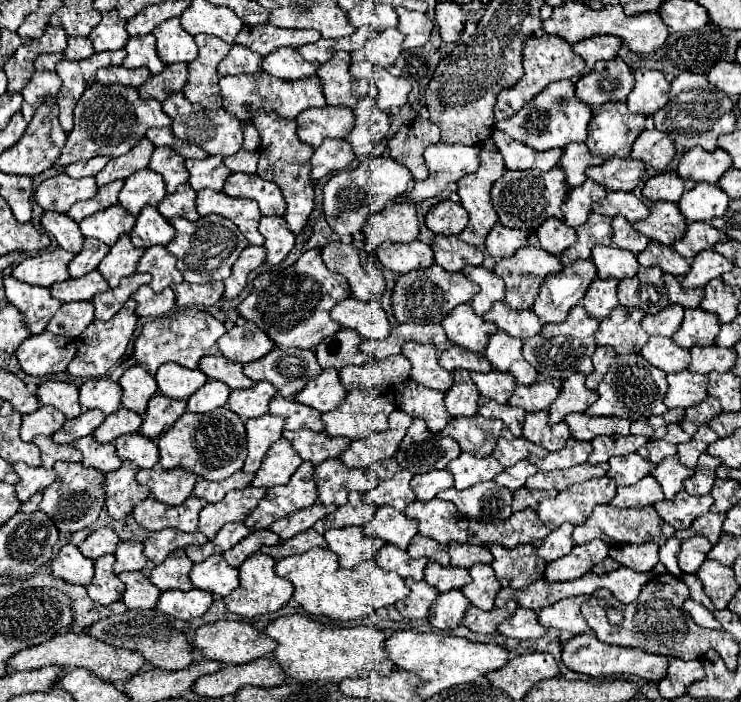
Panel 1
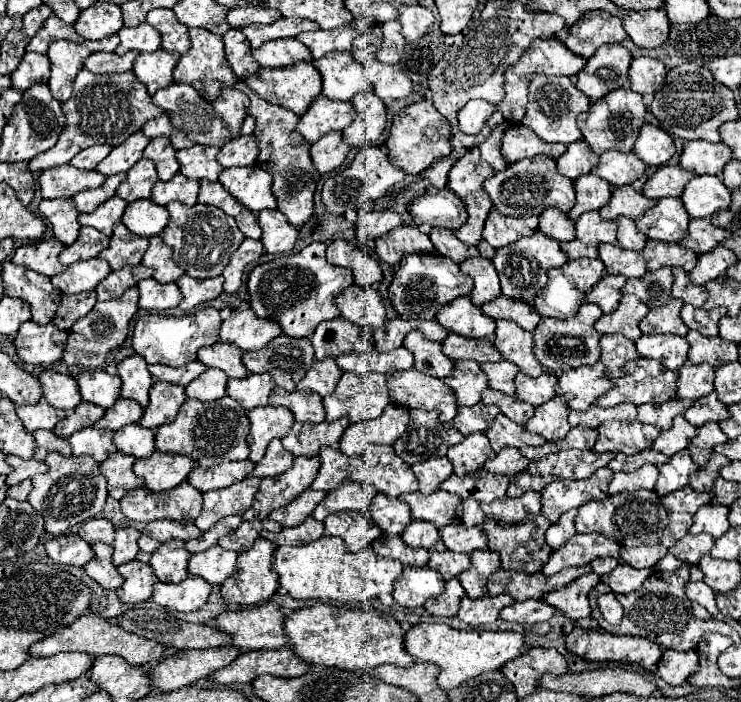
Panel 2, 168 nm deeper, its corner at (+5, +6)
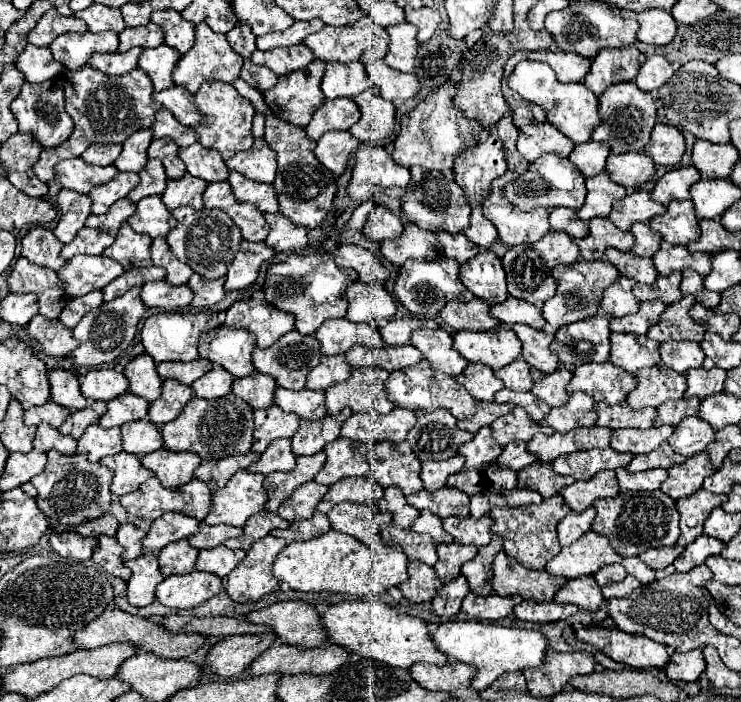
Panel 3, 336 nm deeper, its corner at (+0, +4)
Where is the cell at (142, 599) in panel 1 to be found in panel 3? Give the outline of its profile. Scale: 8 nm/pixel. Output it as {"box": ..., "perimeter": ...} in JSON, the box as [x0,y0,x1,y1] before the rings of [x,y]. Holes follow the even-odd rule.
{"box":[126,554,164,606],"perimeter":[[[142,554],[126,566],[132,570],[132,578],[128,580],[128,602],[134,606],[148,606],[154,600],[154,592],[158,582],[164,580],[158,558],[154,554]]]}

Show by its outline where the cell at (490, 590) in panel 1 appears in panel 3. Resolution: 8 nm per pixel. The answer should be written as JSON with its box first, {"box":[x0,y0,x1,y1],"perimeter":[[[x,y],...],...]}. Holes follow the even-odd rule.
{"box":[462,536,502,596],"perimeter":[[[494,536],[488,546],[482,546],[478,550],[474,560],[468,560],[462,566],[462,574],[466,576],[472,592],[482,594],[482,596],[484,594],[486,596],[492,594],[492,586],[490,586],[490,580],[492,580],[492,560],[494,560],[494,556],[500,550],[502,550],[502,538]]]}

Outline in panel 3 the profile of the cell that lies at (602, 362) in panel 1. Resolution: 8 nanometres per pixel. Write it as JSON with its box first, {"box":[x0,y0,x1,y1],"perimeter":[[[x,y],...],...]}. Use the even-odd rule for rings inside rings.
{"box":[610,334,660,372],"perimeter":[[[612,334],[610,336],[612,350],[610,350],[610,362],[626,368],[628,372],[638,372],[640,368],[654,366],[660,362],[660,344],[650,340],[648,336],[640,334]]]}

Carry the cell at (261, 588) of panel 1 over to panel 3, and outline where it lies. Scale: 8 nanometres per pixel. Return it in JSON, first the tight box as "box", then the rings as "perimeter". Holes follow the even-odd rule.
{"box":[226,536,286,602],"perimeter":[[[266,536],[252,544],[246,558],[234,572],[226,576],[226,592],[236,602],[254,602],[278,588],[278,580],[272,576],[272,564],[286,540]]]}

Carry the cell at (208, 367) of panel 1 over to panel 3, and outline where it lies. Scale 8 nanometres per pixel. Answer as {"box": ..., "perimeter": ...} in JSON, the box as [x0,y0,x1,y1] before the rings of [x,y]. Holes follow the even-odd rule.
{"box":[198,324,256,378],"perimeter":[[[222,324],[206,336],[214,338],[200,340],[198,352],[202,358],[226,368],[234,378],[244,378],[254,372],[252,352],[256,348],[256,340],[250,332],[234,330]]]}

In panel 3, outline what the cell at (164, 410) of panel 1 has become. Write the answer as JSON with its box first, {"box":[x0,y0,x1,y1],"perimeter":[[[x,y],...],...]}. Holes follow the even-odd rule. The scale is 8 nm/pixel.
{"box":[148,380,194,426],"perimeter":[[[164,380],[162,396],[154,400],[148,408],[148,420],[154,422],[156,426],[172,422],[192,396],[194,396],[192,386],[186,386],[178,380]]]}

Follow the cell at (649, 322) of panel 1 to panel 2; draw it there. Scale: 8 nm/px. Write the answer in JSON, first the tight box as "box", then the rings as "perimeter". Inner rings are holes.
{"box":[639,298,689,336],"perimeter":[[[671,298],[665,306],[649,310],[649,314],[639,322],[639,328],[643,334],[677,334],[685,336],[689,328],[683,324],[679,310],[683,302]]]}

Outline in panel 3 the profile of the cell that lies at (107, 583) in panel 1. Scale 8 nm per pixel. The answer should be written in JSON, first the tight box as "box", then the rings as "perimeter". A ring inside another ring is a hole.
{"box":[92,536,130,582],"perimeter":[[[98,536],[98,546],[94,548],[92,560],[102,564],[110,574],[128,582],[130,568],[124,566],[120,554],[122,554],[122,546],[118,544],[118,540],[114,536]]]}

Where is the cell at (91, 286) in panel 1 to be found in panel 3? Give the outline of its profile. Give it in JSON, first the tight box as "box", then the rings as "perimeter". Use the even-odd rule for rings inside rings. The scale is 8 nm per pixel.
{"box":[58,254,124,298],"perimeter":[[[78,254],[70,258],[66,266],[62,266],[62,270],[58,270],[58,278],[62,280],[66,292],[74,298],[104,288],[108,282],[112,282],[122,274],[124,268],[104,254],[100,256]]]}

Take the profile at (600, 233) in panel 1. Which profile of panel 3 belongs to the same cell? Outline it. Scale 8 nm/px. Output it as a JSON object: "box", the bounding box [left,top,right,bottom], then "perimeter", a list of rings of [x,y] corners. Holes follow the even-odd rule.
{"box":[576,220,634,260],"perimeter":[[[590,220],[588,236],[576,240],[580,254],[584,260],[600,260],[604,258],[606,248],[616,248],[622,252],[630,252],[634,246],[632,232],[618,230],[610,220]]]}

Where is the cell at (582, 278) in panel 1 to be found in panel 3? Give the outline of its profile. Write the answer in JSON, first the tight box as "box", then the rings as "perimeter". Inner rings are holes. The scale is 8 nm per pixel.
{"box":[542,260,620,330],"perimeter":[[[580,260],[578,264],[574,264],[570,268],[556,268],[554,270],[554,278],[558,280],[556,296],[550,298],[548,302],[544,302],[542,316],[544,316],[544,320],[554,330],[558,330],[558,328],[562,328],[566,324],[588,320],[588,318],[596,316],[596,312],[600,308],[600,300],[602,300],[604,290],[620,278],[620,272],[618,272],[616,266],[612,266],[606,260],[596,260],[596,262]]]}

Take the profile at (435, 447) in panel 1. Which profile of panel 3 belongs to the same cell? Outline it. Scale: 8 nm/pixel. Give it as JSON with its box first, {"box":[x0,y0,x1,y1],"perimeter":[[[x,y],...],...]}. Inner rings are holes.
{"box":[408,408,472,460],"perimeter":[[[438,408],[432,412],[416,412],[418,422],[408,432],[408,442],[414,454],[424,460],[448,460],[458,452],[458,446],[472,440],[472,434],[460,430],[456,418],[446,410]]]}

